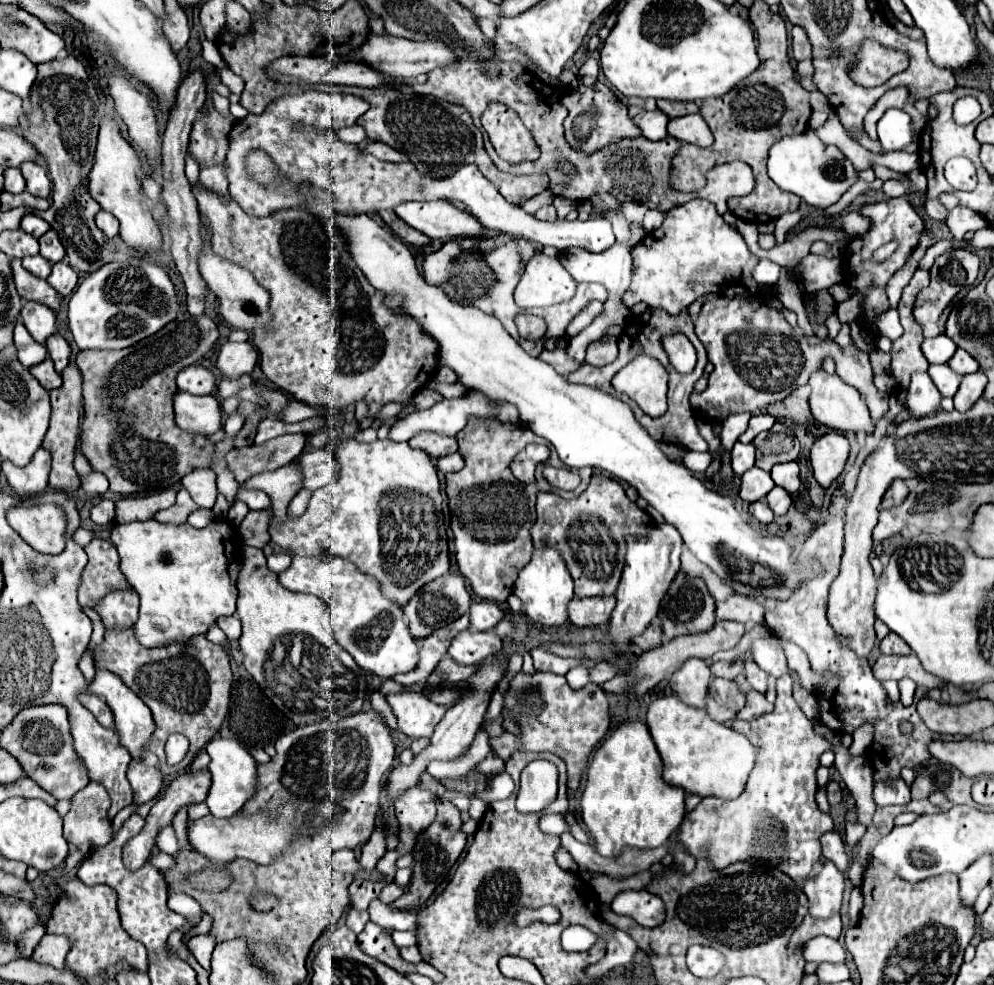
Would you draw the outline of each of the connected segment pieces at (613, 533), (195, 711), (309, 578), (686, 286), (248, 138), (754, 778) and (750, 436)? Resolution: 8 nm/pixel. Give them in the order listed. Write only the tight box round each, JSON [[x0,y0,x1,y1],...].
[[532,474,652,598],[92,628,232,774],[278,556,418,678],[622,198,766,316],[226,90,614,252],[678,674,834,880],[738,414,774,442]]

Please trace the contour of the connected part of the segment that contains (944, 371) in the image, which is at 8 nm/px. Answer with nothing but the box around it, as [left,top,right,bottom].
[928,364,962,396]

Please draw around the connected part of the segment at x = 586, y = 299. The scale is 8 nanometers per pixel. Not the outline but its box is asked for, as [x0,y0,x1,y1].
[534,283,608,338]

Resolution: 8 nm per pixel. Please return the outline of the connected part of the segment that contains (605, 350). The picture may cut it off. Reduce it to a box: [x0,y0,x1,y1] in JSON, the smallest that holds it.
[586,338,618,368]

